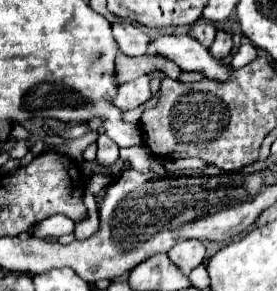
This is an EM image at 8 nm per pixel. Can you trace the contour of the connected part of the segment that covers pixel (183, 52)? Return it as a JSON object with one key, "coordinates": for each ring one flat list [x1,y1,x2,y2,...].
{"coordinates":[[160,35,148,43,146,55,162,55,174,61,182,71,202,71,208,79,226,81,232,67,214,59,206,47,202,47,190,35]]}

